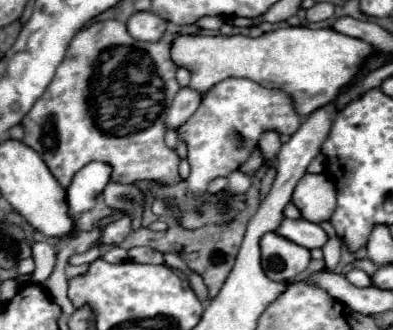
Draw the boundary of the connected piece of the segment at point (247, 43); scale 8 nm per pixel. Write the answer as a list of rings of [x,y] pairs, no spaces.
[[[281,27],[263,33],[257,39],[245,35],[177,35],[171,41],[171,59],[175,65],[189,69],[189,87],[195,91],[207,93],[227,77],[245,77],[263,87],[289,93],[295,101],[297,113],[303,117],[335,101],[339,91],[349,87],[349,83],[361,73],[361,65],[371,53],[373,47],[361,39],[337,35],[337,31],[329,29],[309,27]]]

